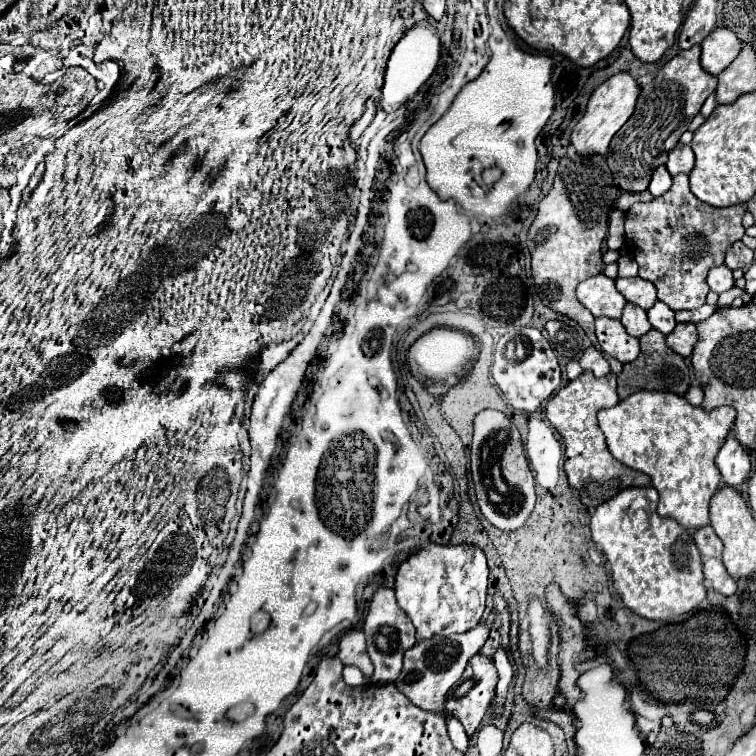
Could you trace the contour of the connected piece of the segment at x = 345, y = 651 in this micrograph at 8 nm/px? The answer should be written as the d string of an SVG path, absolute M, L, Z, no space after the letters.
M350 630L350 632L346 632L342 636L338 658L342 660L342 664L358 666L362 670L362 674L368 676L368 678L374 672L370 656L366 654L366 640L364 640L364 632L362 630Z

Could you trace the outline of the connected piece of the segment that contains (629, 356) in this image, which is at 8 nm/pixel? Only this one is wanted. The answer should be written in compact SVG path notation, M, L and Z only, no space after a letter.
M596 318L596 338L602 350L618 358L622 364L636 360L636 356L640 354L638 338L632 338L630 334L626 334L620 320Z

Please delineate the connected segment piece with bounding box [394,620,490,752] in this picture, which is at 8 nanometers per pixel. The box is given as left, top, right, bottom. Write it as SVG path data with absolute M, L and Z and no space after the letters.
M482 620L478 626L474 626L468 632L462 634L452 634L452 636L436 636L430 640L424 640L416 646L412 646L406 654L404 654L404 666L400 676L396 678L396 688L414 704L420 706L422 710L430 710L436 712L440 716L446 718L446 726L450 732L450 740L452 744L464 752L468 748L468 736L464 732L464 726L460 722L456 722L456 718L446 710L446 692L454 686L456 680L460 680L468 660L472 658L472 654L478 654L480 648L484 646L484 642L488 640L490 634L490 620Z

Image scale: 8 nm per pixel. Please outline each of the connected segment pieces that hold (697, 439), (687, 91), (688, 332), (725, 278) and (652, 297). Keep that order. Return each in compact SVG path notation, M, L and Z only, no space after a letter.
M638 390L626 400L618 402L612 408L604 408L598 412L598 424L604 432L608 450L616 460L626 464L628 468L634 468L638 472L644 472L652 478L652 486L660 494L658 502L658 514L664 518L676 520L686 530L694 532L702 526L708 526L708 504L714 492L720 484L720 472L716 470L714 458L724 444L728 432L732 430L736 418L736 410L732 406L722 406L716 410L706 412L704 408L690 406L686 398L680 398L676 394L664 394L664 392L650 392L650 390Z
M694 44L690 50L678 52L658 70L656 78L650 84L642 86L642 96L638 96L634 114L612 138L610 152L606 158L612 176L622 192L648 190L656 166L666 164L666 154L688 130L692 118L700 112L704 100L716 90L716 84L716 76L708 74L700 66L700 46Z
M676 324L672 334L666 336L666 344L680 356L690 356L696 340L698 340L698 334L694 324Z
M716 266L708 272L708 286L712 292L716 294L722 294L726 290L730 290L734 286L734 280L732 280L732 270L728 266Z
M616 278L616 288L618 292L632 304L648 310L658 298L656 298L656 288L652 282L642 280L642 278Z

